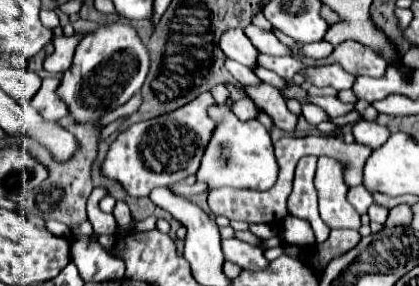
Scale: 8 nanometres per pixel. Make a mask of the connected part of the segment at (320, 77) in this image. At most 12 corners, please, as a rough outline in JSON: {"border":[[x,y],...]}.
{"border":[[308,66],[302,74],[314,86],[348,90],[354,76],[340,66]]}

